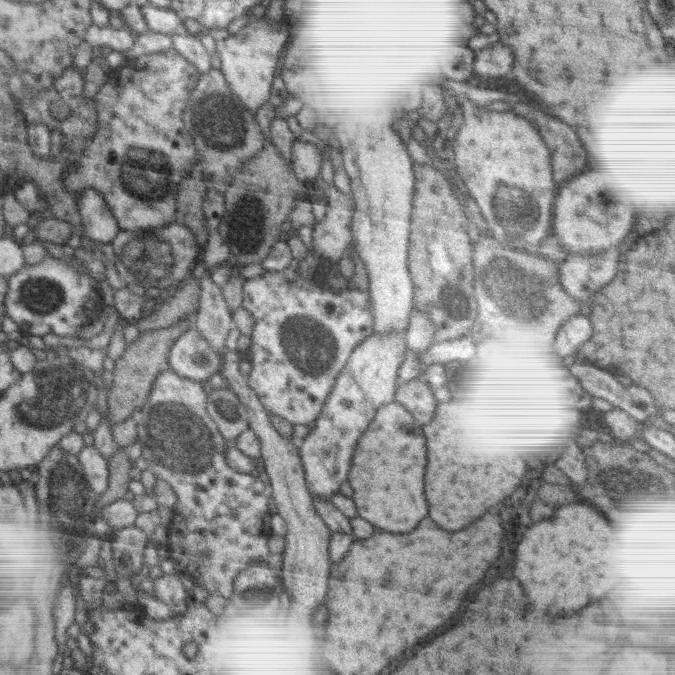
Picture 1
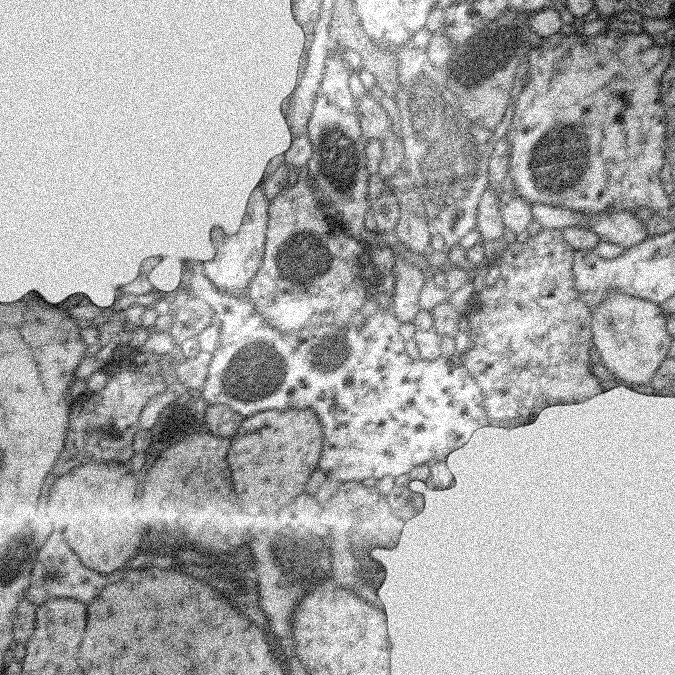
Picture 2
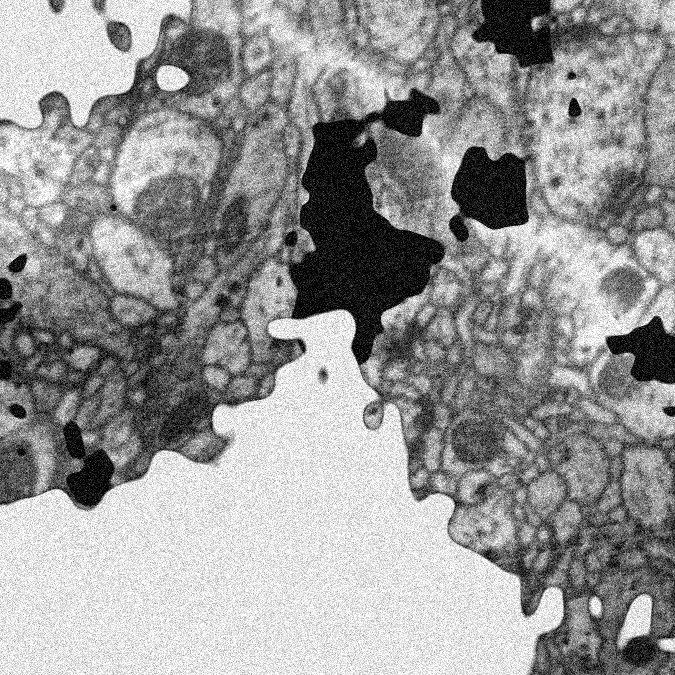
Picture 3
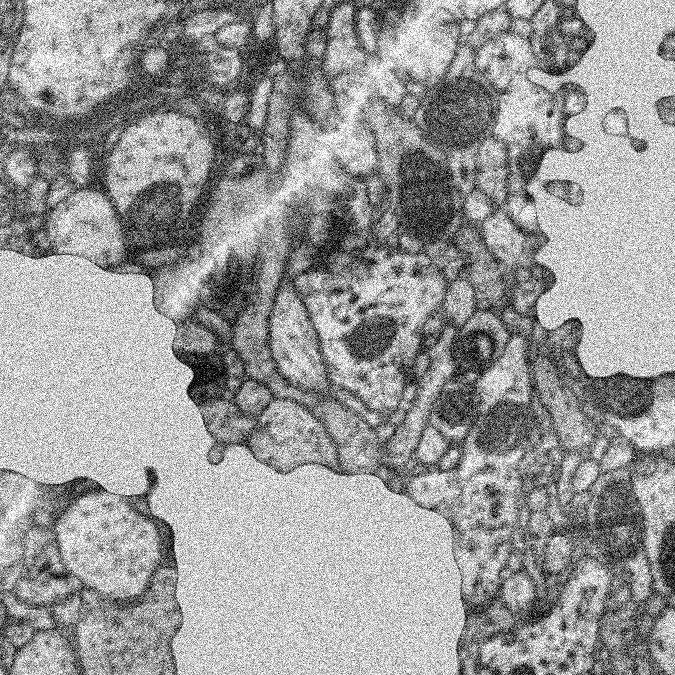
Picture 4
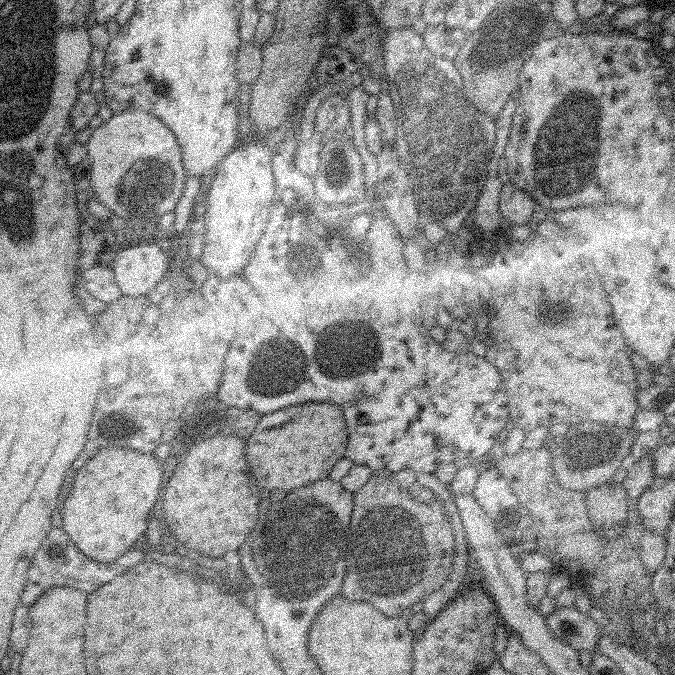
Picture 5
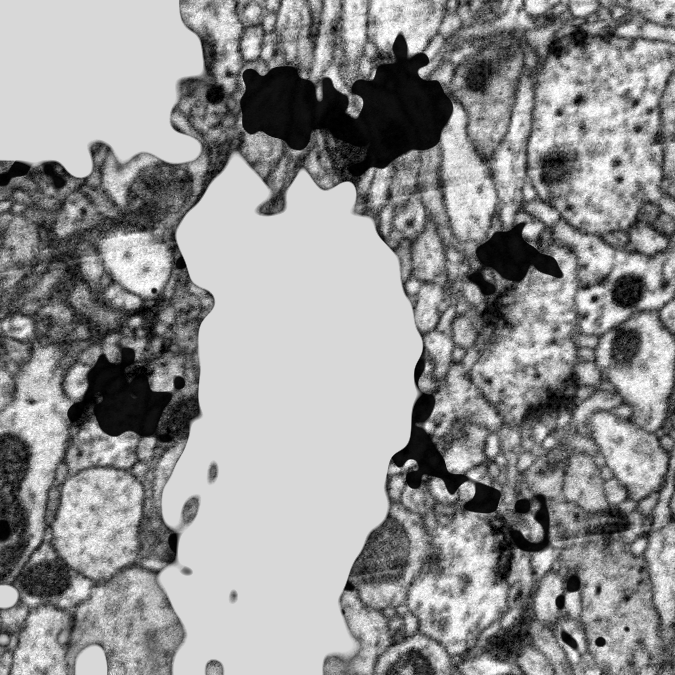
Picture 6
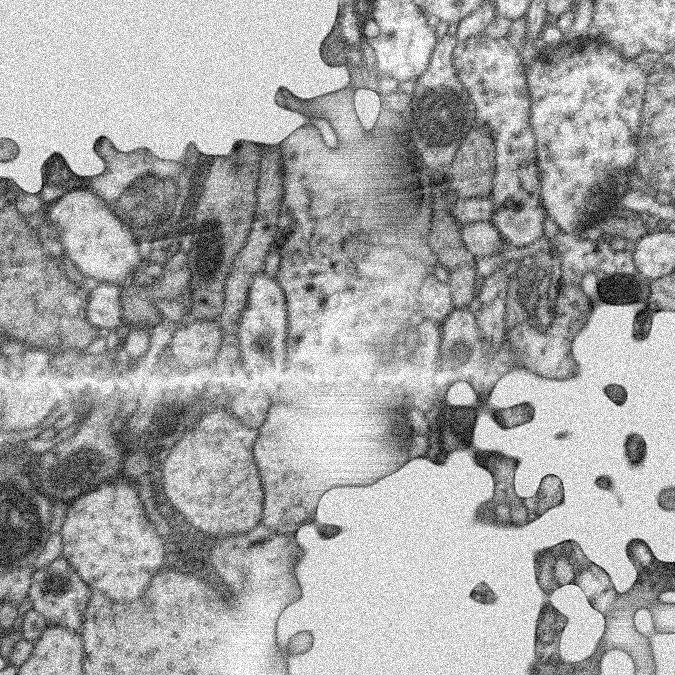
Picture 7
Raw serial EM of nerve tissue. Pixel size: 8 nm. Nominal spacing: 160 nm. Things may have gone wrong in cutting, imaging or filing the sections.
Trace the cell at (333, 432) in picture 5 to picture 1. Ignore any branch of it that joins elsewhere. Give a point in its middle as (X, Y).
(385, 472)

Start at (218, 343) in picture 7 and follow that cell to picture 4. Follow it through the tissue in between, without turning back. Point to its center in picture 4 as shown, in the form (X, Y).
(193, 339)

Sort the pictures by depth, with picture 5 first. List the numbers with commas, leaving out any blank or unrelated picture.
5, 2, 6, 3, 7, 4, 1

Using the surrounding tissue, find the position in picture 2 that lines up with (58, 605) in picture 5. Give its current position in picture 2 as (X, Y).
(58, 608)

